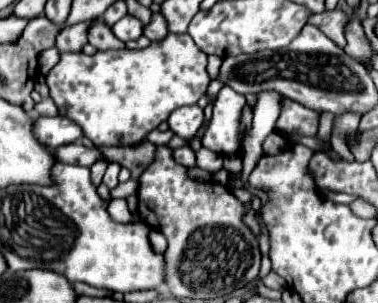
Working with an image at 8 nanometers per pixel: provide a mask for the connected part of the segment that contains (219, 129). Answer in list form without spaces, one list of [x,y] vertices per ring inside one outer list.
[[[222,88],[214,102],[214,114],[208,124],[208,130],[202,136],[202,144],[216,154],[230,154],[236,148],[236,136],[240,126],[240,112],[246,104],[246,98],[232,88]]]

